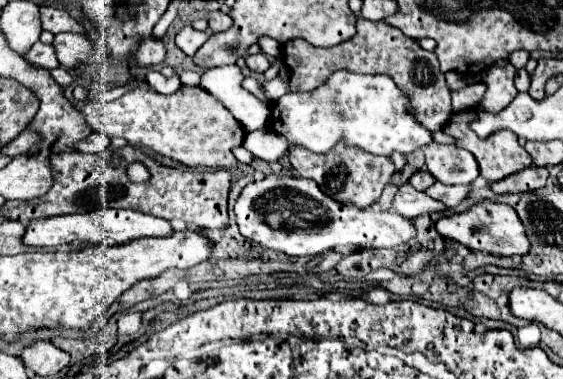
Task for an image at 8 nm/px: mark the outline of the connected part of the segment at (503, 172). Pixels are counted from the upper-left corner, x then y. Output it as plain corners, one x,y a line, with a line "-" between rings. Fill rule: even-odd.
474,110
470,112
460,112
460,114
452,114
452,118
448,120
448,124
444,126
444,132
458,138
458,146
460,148
466,148
470,150
476,160
478,160
478,166
480,166
480,174
488,180
488,182
496,182
500,178
506,178
514,172
520,172
524,168
528,168
532,164
532,158
530,154
524,150
524,146
518,144
518,136
512,134
510,130
500,130
492,136
488,136
486,140
480,140
470,128
468,128
468,120
474,116

